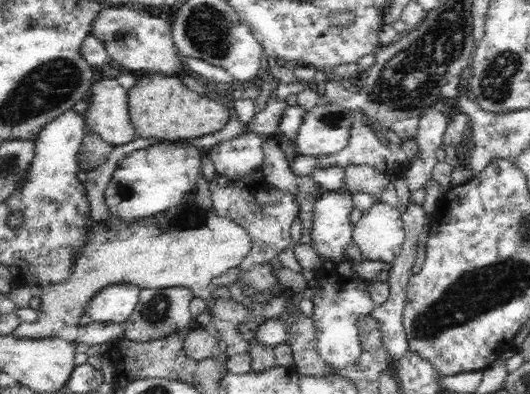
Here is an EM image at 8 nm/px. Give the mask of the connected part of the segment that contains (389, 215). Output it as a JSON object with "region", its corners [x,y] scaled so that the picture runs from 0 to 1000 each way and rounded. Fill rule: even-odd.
{"region":[[[715,505],[683,536],[681,556],[664,581],[664,614],[696,662],[736,668],[760,632],[764,581],[757,528]]]}

